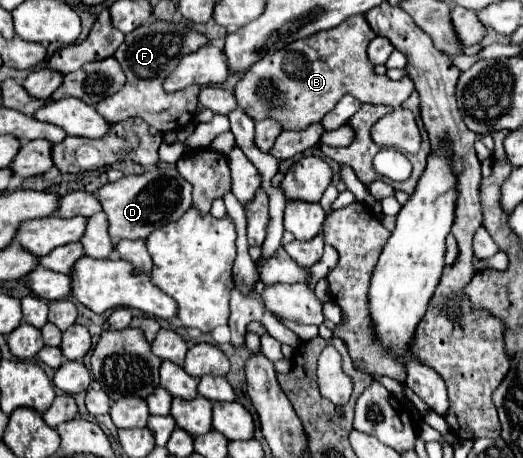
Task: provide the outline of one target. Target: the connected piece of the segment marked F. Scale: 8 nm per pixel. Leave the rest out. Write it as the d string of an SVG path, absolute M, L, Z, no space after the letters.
M153 18L151 22L139 26L137 30L133 30L125 36L125 42L115 52L115 58L121 64L121 68L127 76L127 82L117 94L105 98L105 102L97 104L95 108L111 124L127 120L127 118L143 118L149 126L157 128L163 134L187 126L195 118L197 94L201 88L199 86L187 86L183 90L169 94L163 90L163 80L175 70L175 64L183 56L187 56L187 54L191 54L191 52L195 52L207 44L209 44L209 38L205 34L193 30L191 24L185 20L167 22L167 20L155 20Z

